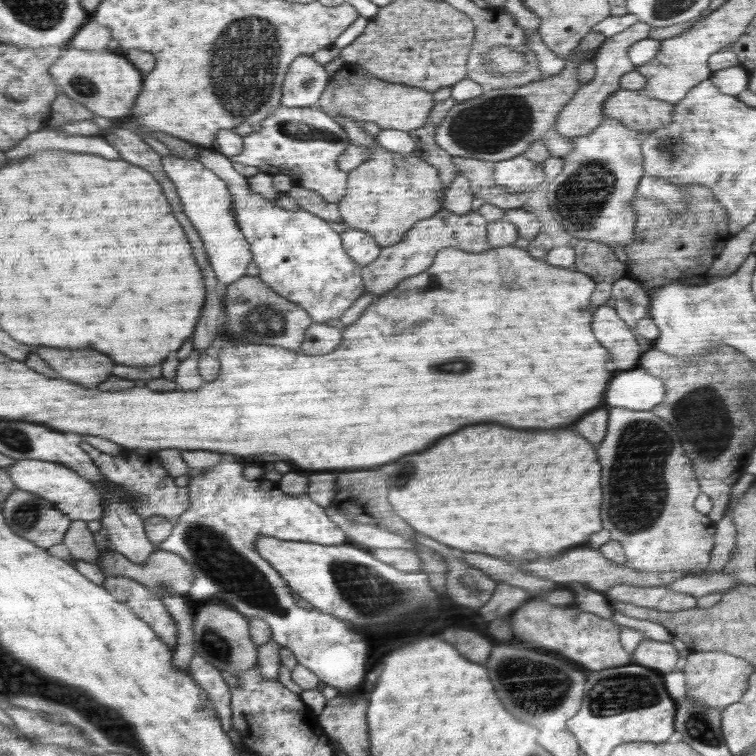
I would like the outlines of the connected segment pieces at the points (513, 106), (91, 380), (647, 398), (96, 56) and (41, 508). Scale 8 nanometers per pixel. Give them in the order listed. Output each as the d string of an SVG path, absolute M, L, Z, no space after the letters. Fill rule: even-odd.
M568 62L560 74L546 80L534 80L517 87L486 89L480 96L456 103L438 126L435 140L438 146L452 157L476 158L494 163L514 158L526 152L532 142L552 134L552 128L557 122L562 107L574 97L580 86L578 76L574 72L574 64Z
M38 346L36 354L58 373L59 378L92 388L113 374L112 360L100 352L66 352Z
M646 370L618 374L606 390L606 404L628 410L651 410L664 398L666 384Z
M67 44L61 58L50 66L50 75L66 96L95 115L122 118L128 115L134 98L142 92L142 74L126 58L120 58L114 52L118 51L78 51Z
M16 490L2 504L5 504L5 520L17 536L24 537L46 550L63 542L71 520L50 502L34 496L33 493Z

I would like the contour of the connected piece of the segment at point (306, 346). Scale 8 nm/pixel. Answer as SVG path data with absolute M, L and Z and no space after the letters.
M312 323L306 330L306 338L300 346L300 351L306 354L328 354L338 348L342 342L344 328L329 326L326 323Z

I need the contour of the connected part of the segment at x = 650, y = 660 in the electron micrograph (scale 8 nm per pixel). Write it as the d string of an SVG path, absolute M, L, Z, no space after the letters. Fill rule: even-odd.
M647 638L631 654L632 662L661 671L662 674L674 670L678 658L678 651L672 643Z

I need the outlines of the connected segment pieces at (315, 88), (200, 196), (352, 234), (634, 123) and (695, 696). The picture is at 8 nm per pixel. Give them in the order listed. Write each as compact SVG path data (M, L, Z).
M300 54L288 67L282 83L280 105L315 106L329 83L328 73L308 54Z
M167 155L161 157L163 171L176 186L176 193L182 202L184 214L200 234L206 254L210 258L214 275L221 285L228 285L246 275L246 269L252 262L250 243L246 241L240 227L230 213L231 197L226 181L218 178L198 159L186 159Z
M352 227L340 233L340 238L346 254L361 267L374 262L382 250L371 234Z
M618 88L604 102L602 115L606 120L621 120L627 128L652 133L671 122L672 107L674 104L642 97L639 91Z
M690 652L683 668L686 676L686 696L688 700L696 700L708 708L726 708L738 702L748 688L749 676L755 668L744 658L726 654L726 652Z

